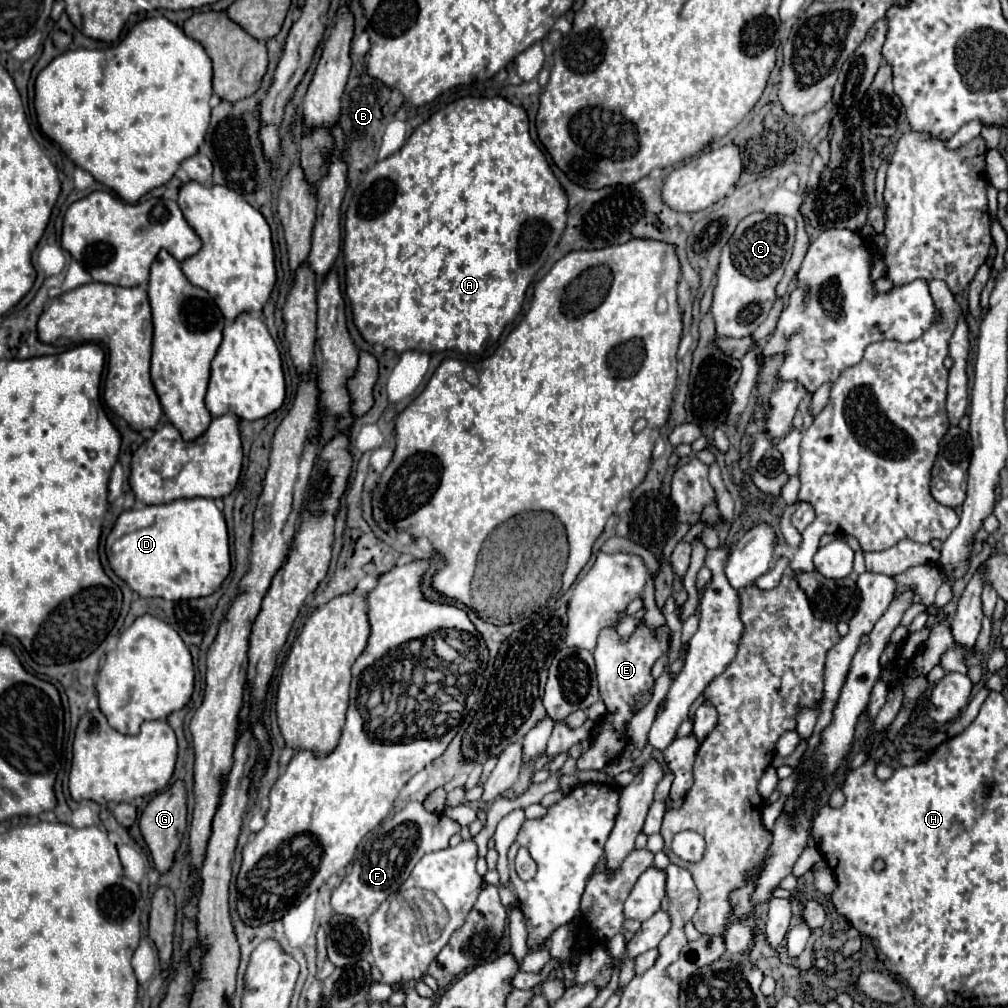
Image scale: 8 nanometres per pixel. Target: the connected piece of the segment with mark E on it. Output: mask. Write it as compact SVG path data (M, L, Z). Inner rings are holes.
M640 626L626 642L620 642L620 636L616 634L614 628L602 630L598 646L594 650L594 658L596 658L600 698L604 700L608 712L600 726L602 730L598 730L596 738L592 740L592 748L578 758L578 770L600 770L604 768L606 762L614 760L626 748L626 722L634 714L630 710L634 704L634 694L652 688L654 680L650 676L650 668L658 660L658 656L664 654L668 648L668 632L670 632L668 626L664 626L658 630L658 638L654 638L648 626Z

